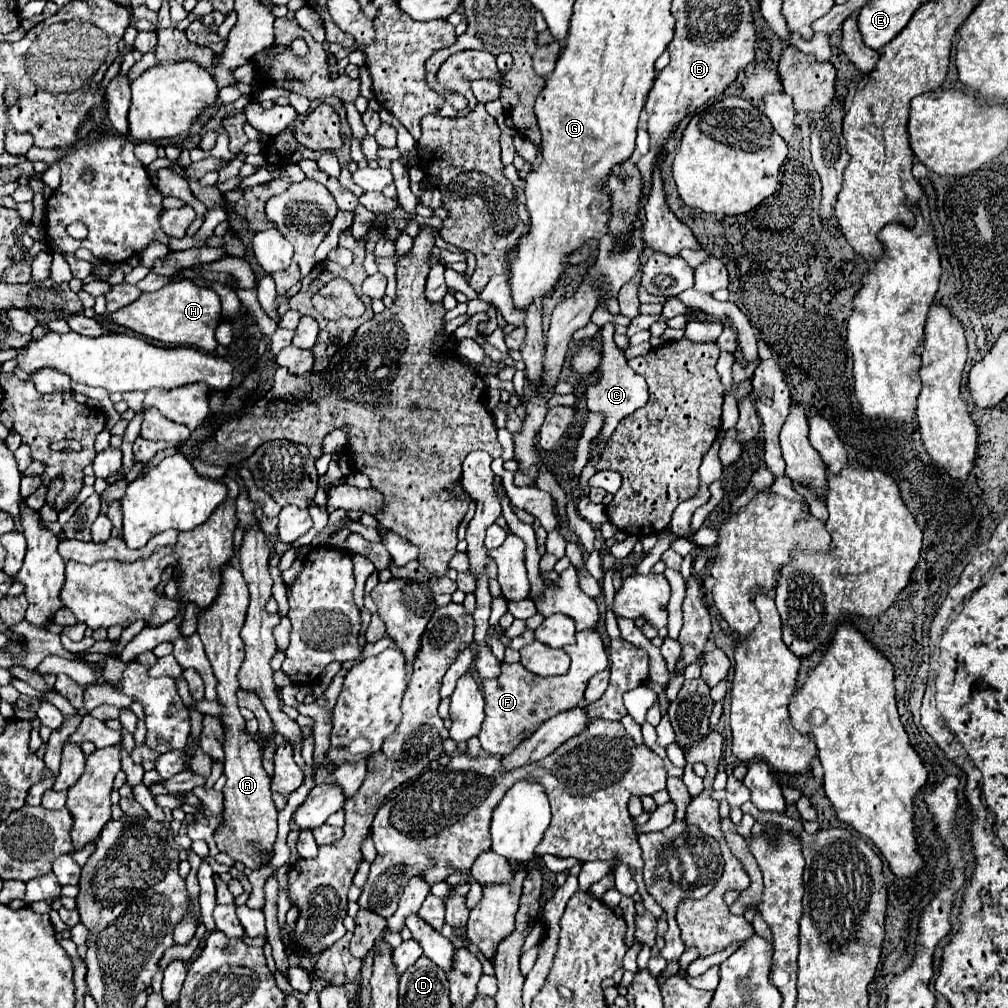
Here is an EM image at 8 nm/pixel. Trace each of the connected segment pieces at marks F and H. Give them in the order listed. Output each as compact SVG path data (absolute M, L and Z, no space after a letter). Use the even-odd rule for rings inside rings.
M584 629L576 633L576 643L566 645L564 651L570 655L572 665L562 677L530 675L520 663L504 663L500 677L482 681L482 693L486 699L486 719L478 739L486 753L496 757L512 753L512 749L524 737L530 737L544 719L550 719L552 715L582 703L584 689L592 675L608 667L608 655L604 645L600 645L600 633L596 629Z
M178 281L152 293L142 293L134 303L118 309L110 315L116 325L122 325L138 335L168 343L168 345L188 345L206 353L214 353L218 341L214 337L220 325L220 297L206 287L196 287L192 281Z

